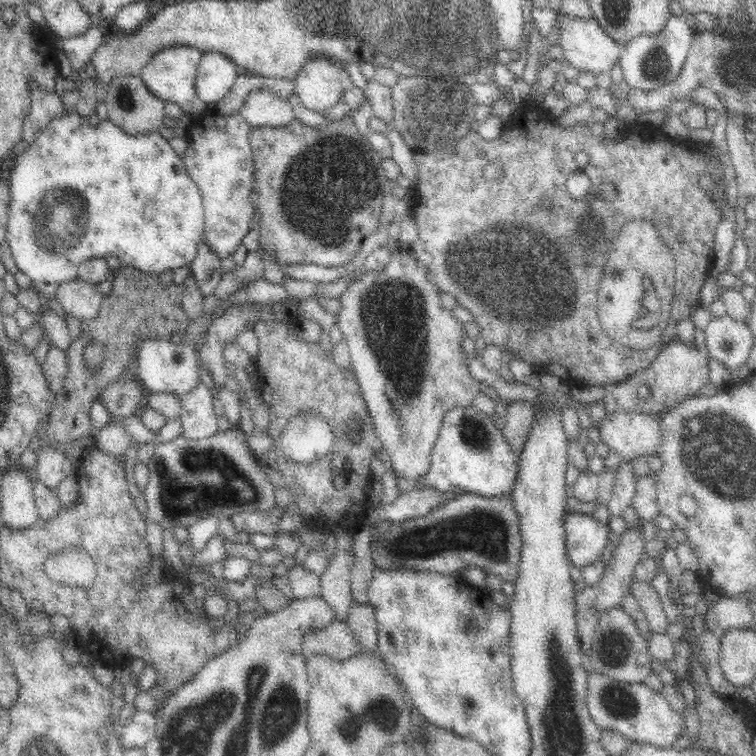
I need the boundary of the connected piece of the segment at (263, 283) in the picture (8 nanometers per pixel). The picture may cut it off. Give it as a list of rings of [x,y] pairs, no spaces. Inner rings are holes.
[[[262,278],[254,281],[252,285],[243,287],[242,290],[238,290],[237,296],[231,300],[233,300],[233,306],[240,306],[240,304],[248,303],[282,303],[288,300],[288,298],[287,291],[284,287]]]

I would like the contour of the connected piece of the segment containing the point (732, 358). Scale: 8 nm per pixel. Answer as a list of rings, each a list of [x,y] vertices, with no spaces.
[[[728,314],[714,317],[713,320],[707,324],[704,334],[710,358],[716,359],[724,364],[729,371],[731,369],[738,369],[745,364],[750,349],[753,346],[753,340],[750,327],[744,323],[744,321],[738,321],[728,316]]]

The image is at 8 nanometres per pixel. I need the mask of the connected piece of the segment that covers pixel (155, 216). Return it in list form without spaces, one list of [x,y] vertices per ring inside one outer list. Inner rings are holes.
[[[65,108],[58,116],[39,128],[31,142],[15,158],[13,167],[5,174],[9,186],[6,244],[10,248],[17,271],[24,273],[30,280],[31,287],[41,296],[44,309],[49,310],[49,306],[46,305],[49,300],[57,299],[60,286],[78,278],[80,264],[85,261],[118,258],[123,268],[132,268],[148,277],[160,277],[166,272],[175,273],[180,268],[192,267],[199,256],[199,247],[205,238],[202,195],[198,185],[187,173],[180,155],[172,149],[170,141],[162,137],[158,131],[132,136],[109,119],[100,121],[94,128],[88,118],[80,115],[80,112]]]

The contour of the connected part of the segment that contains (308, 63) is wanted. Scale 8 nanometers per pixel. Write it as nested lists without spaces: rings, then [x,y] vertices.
[[[324,55],[308,57],[298,71],[293,92],[298,94],[300,101],[310,110],[317,112],[334,106],[339,102],[339,73],[341,67],[335,66]]]

